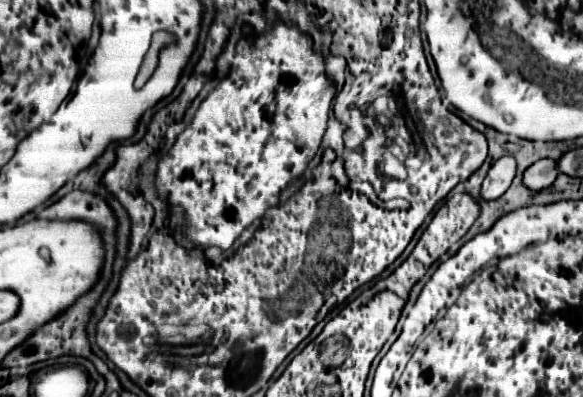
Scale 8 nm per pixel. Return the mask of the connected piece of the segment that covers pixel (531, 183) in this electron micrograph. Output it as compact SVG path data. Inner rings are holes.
M538 160L536 164L532 164L526 172L524 172L524 186L530 190L544 190L548 186L552 186L552 182L558 176L558 166L556 160Z

